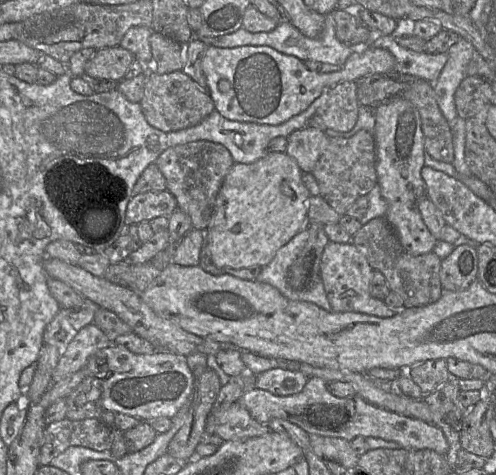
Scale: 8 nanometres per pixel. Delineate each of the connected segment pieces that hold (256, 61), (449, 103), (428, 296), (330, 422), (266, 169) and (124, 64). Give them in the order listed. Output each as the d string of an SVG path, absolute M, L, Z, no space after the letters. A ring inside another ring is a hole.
M208 45L201 61L201 69L206 78L208 94L215 110L224 118L232 121L253 122L257 124L278 125L301 113L318 98L323 89L338 83L358 81L366 76L394 72L395 57L386 49L374 47L355 48L339 70L330 73L313 72L304 63L290 55L285 55L268 46L240 46L218 48ZM226 79L230 83L228 92L220 92L218 82Z
M460 38L448 50L448 59L438 80L433 84L437 105L449 126L456 117L454 94L460 83L467 77L466 69L475 49L471 42Z
M385 217L373 218L362 225L352 236L351 243L363 252L373 270L378 270L385 276L390 291L400 297L404 308L425 306L441 297L441 259L432 251L418 256L409 254Z
M312 377L300 393L292 396L276 396L253 387L245 391L238 402L261 424L268 425L273 419L284 419L299 426L310 436L342 438L349 442L356 437L374 437L396 442L406 451L430 449L441 455L447 453L447 440L442 430L435 425L380 409L358 396L337 398L328 391L327 386L328 383L323 379Z
M268 152L249 164L234 162L222 182L212 216L204 231L210 259L216 267L264 267L282 246L305 227L310 193L302 181L302 173L296 161L286 152Z
M108 47L96 50L95 54L85 64L85 73L91 78L108 79L122 81L134 55L120 47Z

